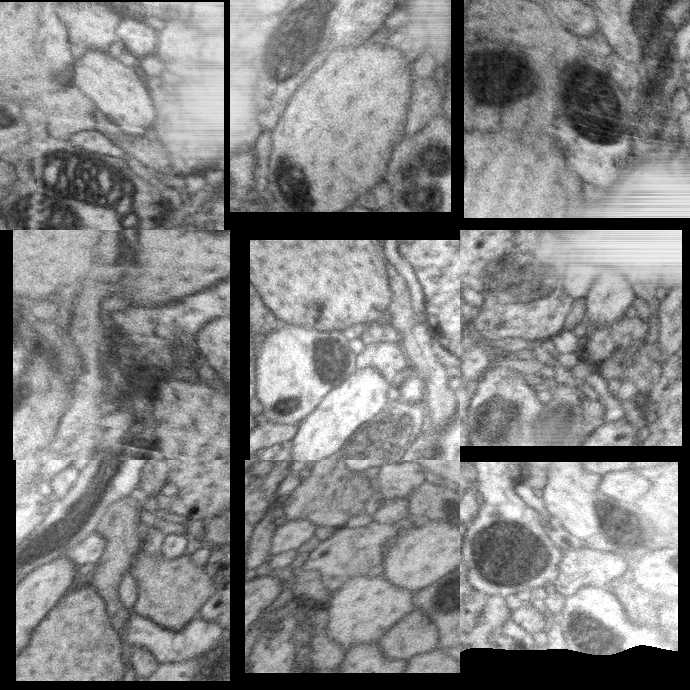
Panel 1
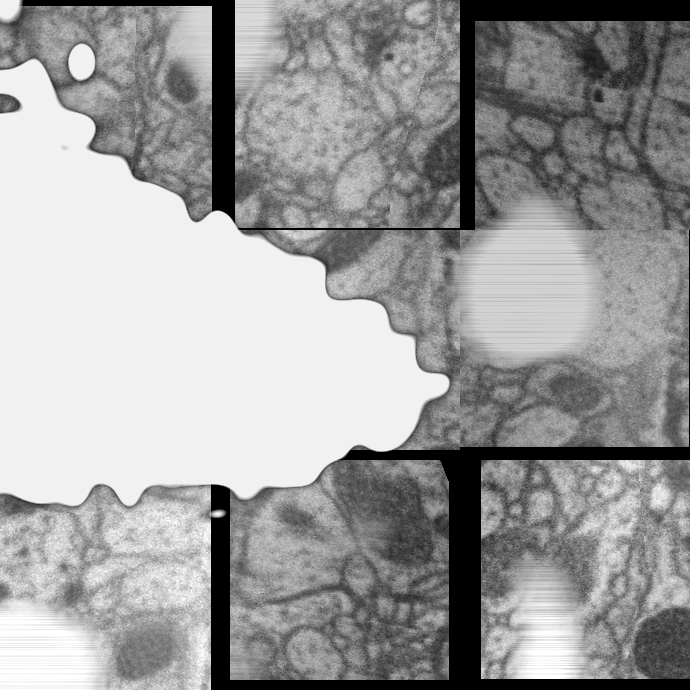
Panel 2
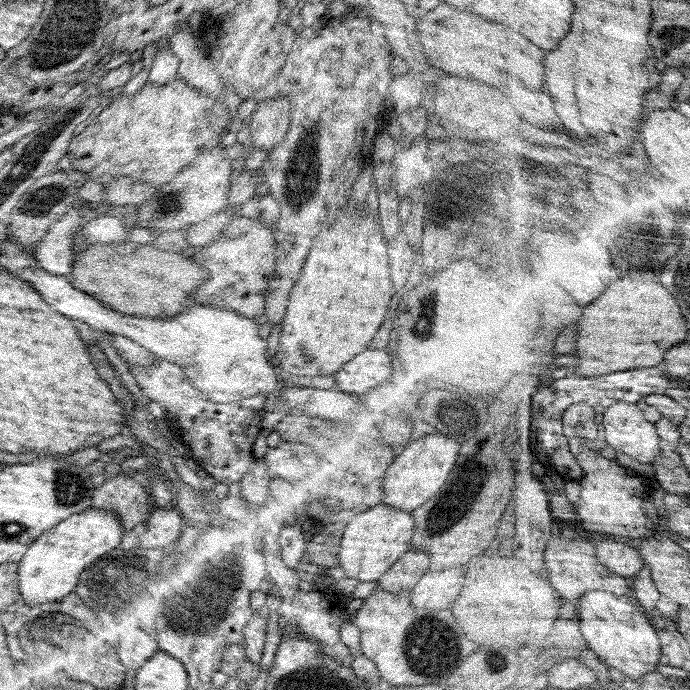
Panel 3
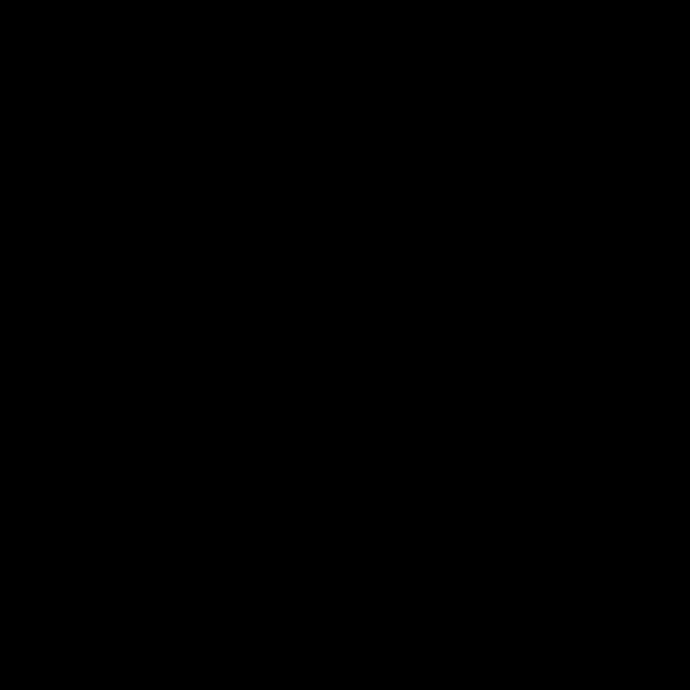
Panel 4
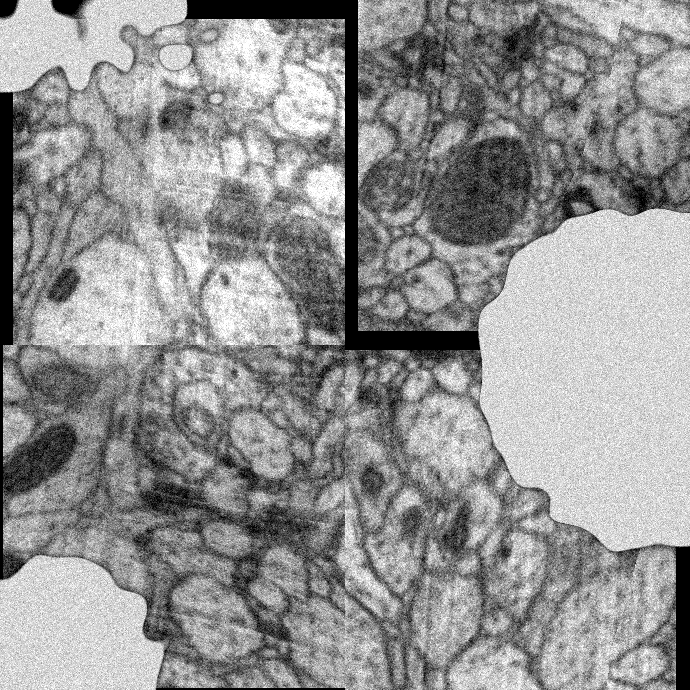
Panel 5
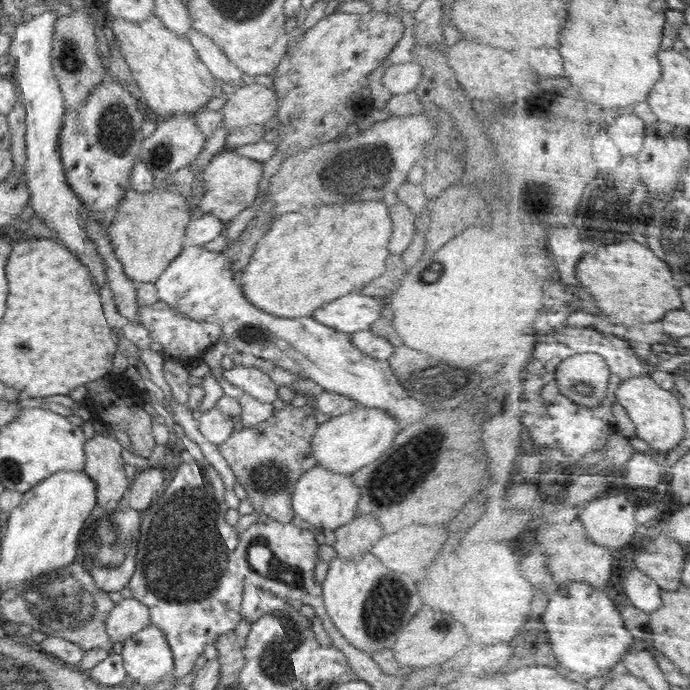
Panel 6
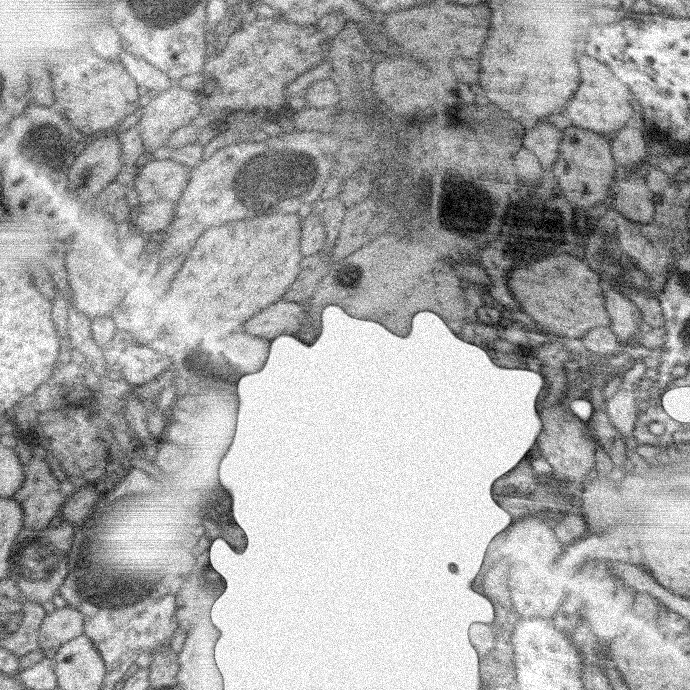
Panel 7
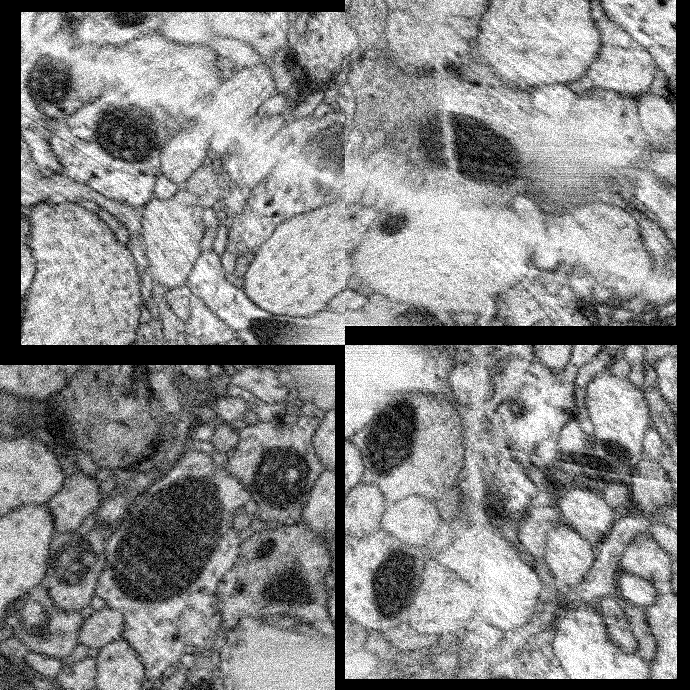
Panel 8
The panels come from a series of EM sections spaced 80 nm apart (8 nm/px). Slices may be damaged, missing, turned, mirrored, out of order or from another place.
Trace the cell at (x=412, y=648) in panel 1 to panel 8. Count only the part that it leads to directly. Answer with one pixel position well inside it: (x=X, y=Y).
(x=362, y=511)

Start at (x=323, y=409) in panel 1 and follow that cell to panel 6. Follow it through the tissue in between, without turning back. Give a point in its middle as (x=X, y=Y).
(x=45, y=533)

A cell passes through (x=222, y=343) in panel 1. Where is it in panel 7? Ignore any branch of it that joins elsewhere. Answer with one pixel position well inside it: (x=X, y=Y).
(x=569, y=444)

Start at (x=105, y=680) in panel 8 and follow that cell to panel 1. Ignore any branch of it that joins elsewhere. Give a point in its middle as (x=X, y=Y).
(x=610, y=297)

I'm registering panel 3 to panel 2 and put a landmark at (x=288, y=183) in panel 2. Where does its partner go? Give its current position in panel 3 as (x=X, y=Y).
(x=100, y=195)

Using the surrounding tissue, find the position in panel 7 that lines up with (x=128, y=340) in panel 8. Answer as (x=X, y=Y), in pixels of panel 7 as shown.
(x=48, y=377)

